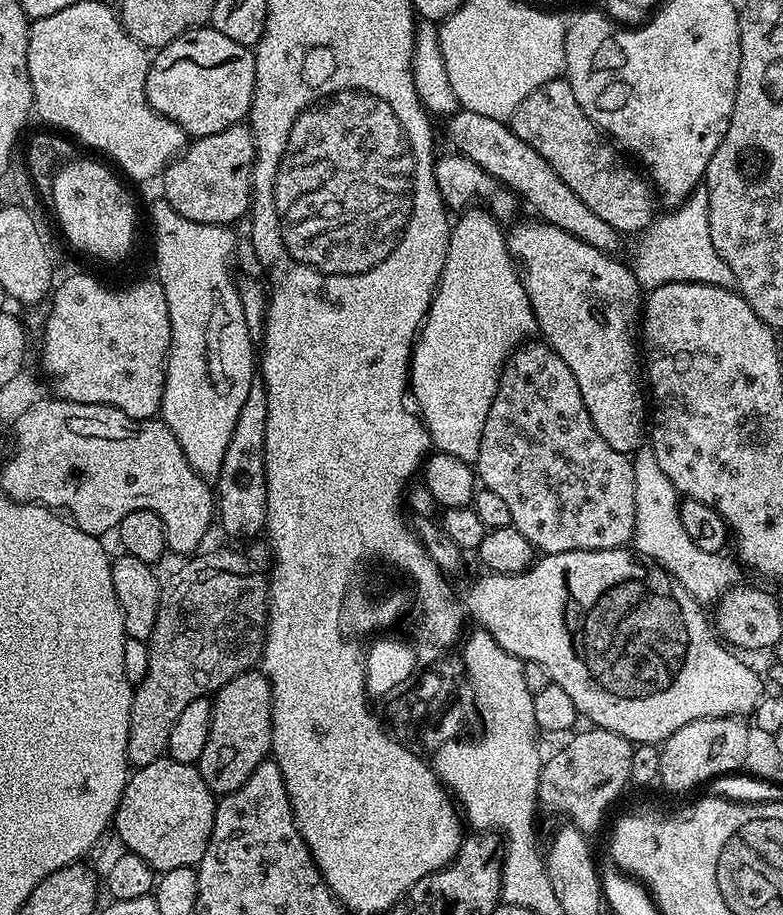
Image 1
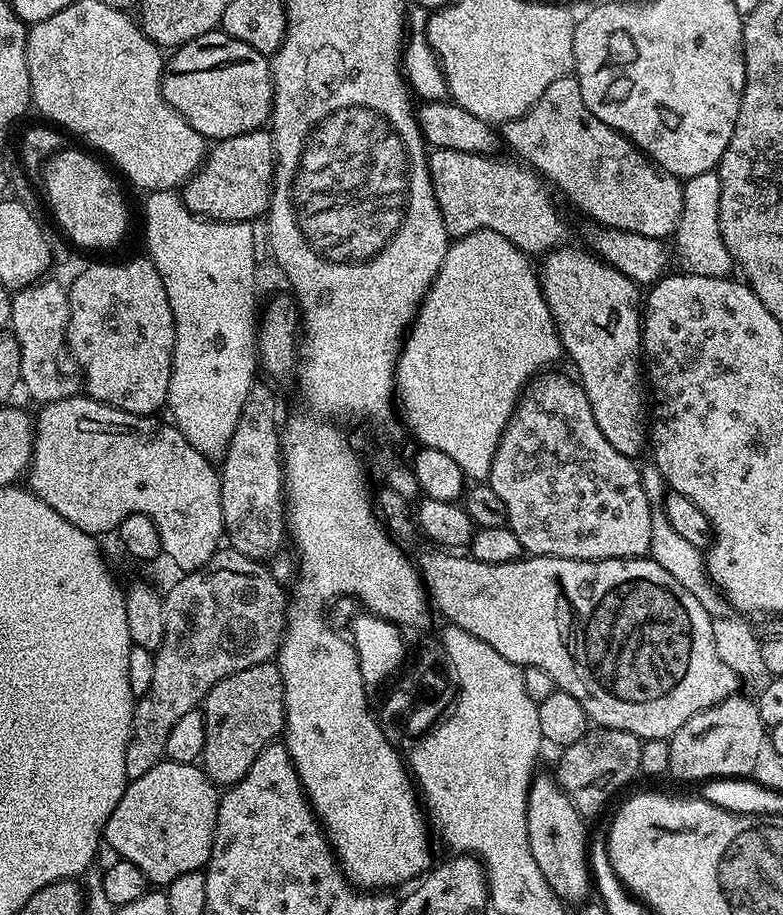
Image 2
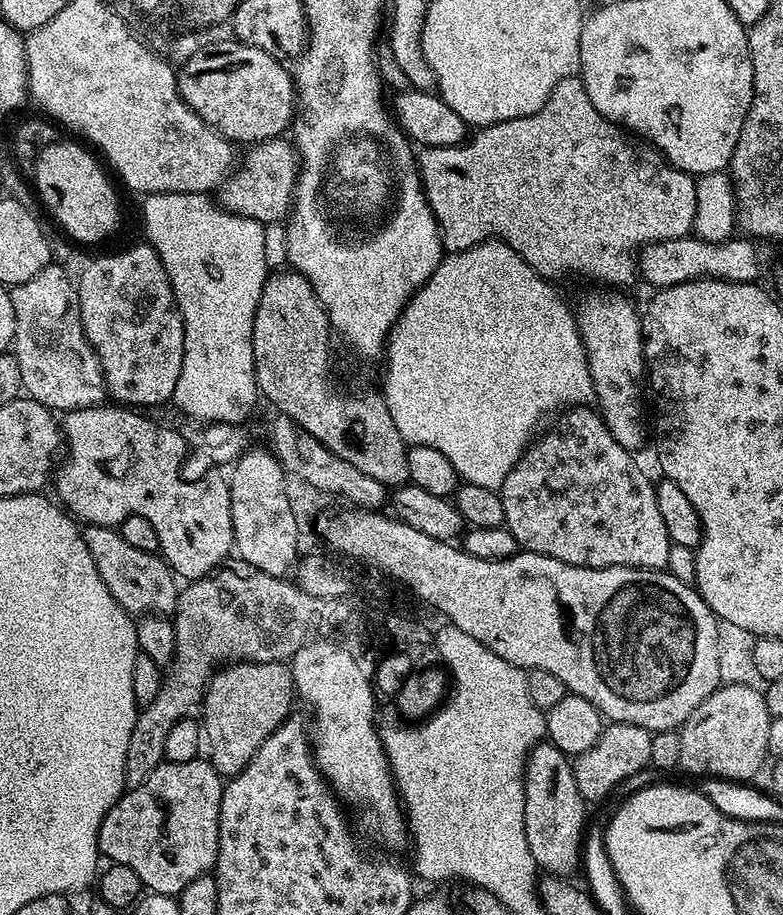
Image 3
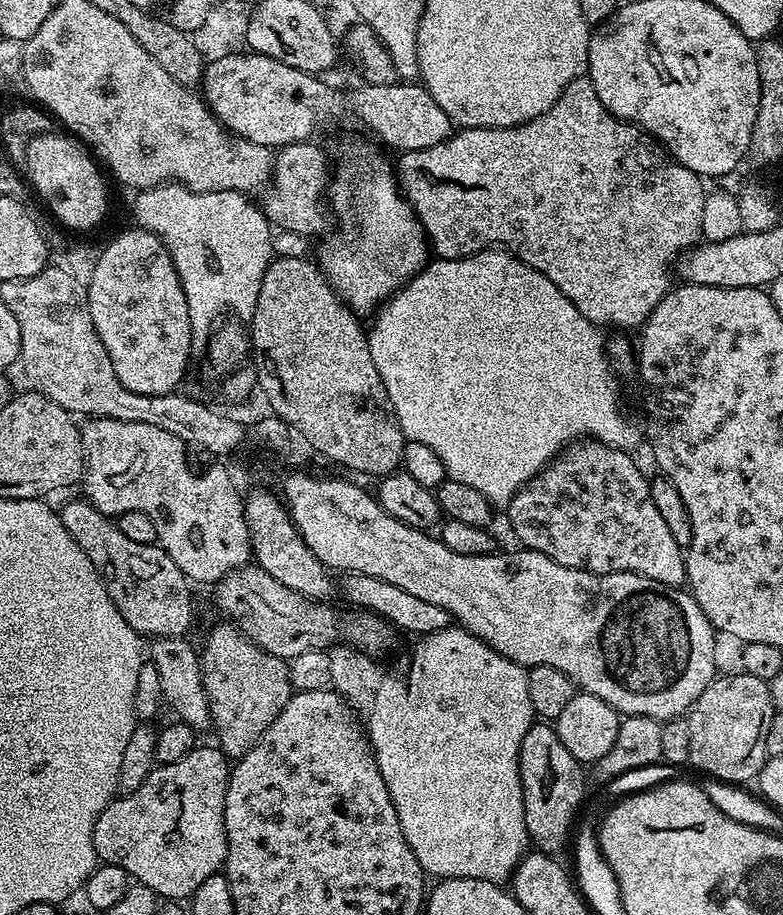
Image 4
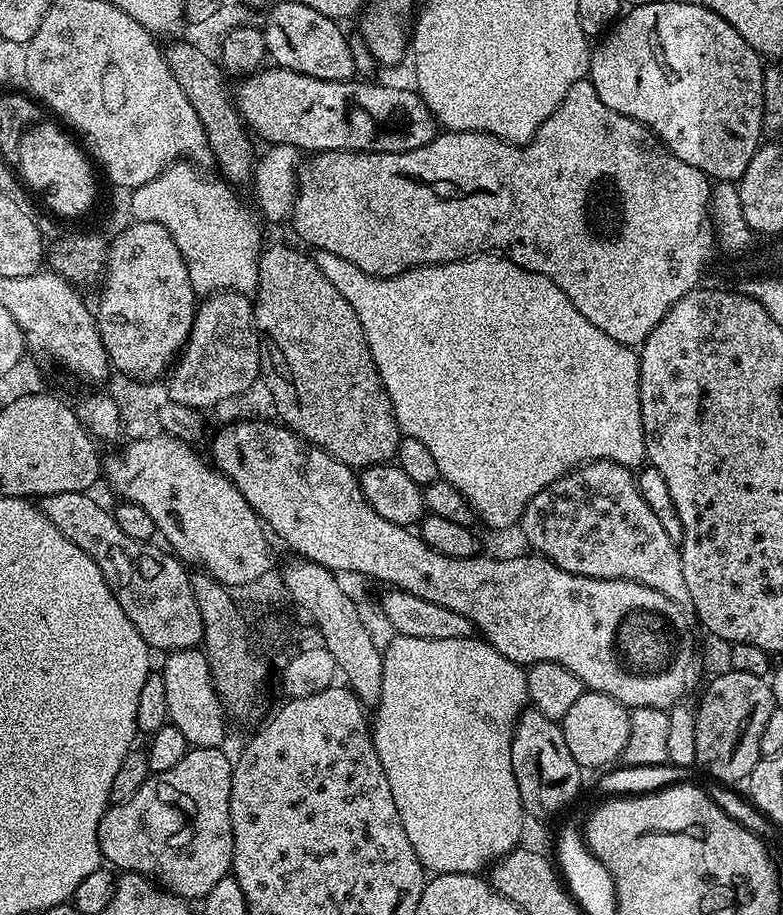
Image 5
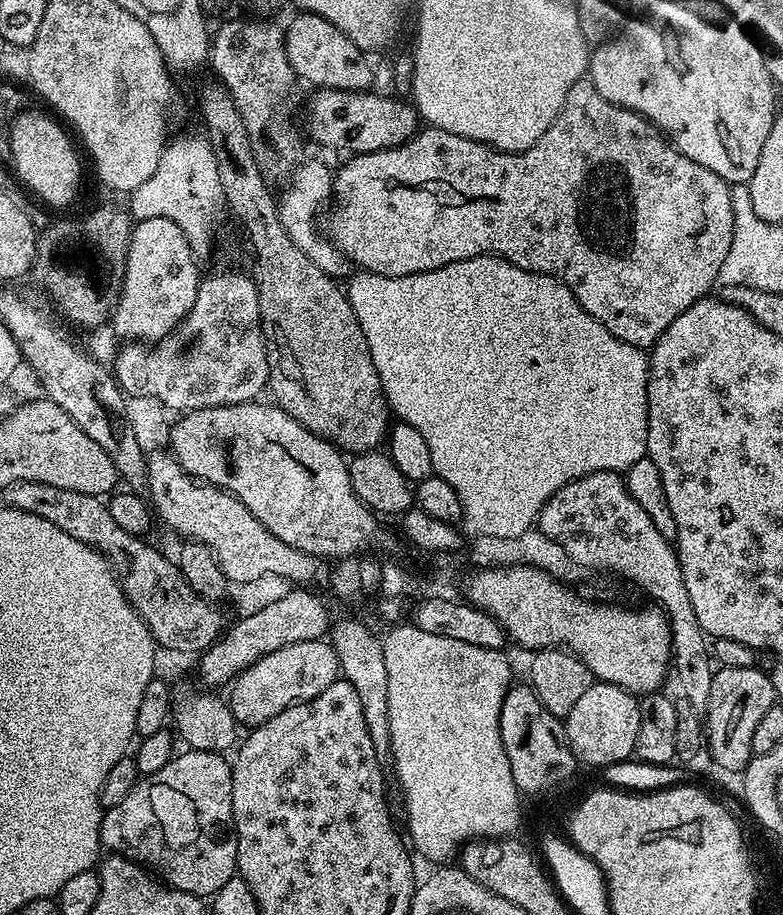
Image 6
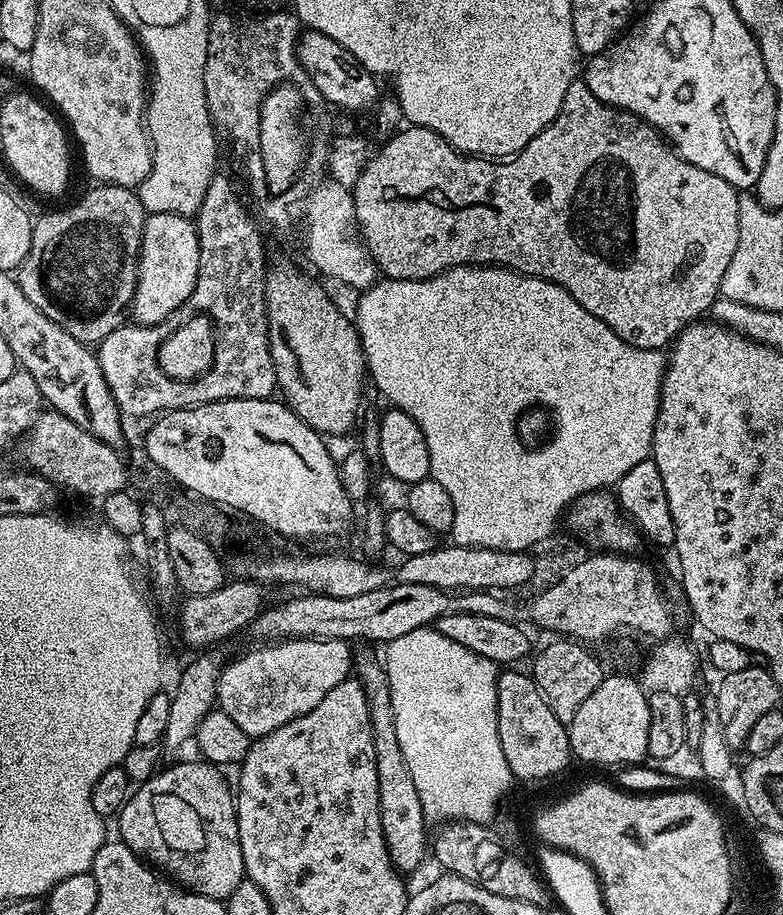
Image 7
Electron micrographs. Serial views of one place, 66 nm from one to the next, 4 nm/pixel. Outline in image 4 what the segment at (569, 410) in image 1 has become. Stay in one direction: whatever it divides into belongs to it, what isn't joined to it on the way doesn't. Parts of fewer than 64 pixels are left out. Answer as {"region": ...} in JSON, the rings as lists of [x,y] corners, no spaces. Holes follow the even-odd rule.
{"region":[[[576,438],[565,444],[561,452],[528,484],[523,484],[506,506],[507,523],[517,535],[519,543],[529,552],[546,554],[554,562],[567,568],[605,576],[629,572],[642,574],[654,582],[662,582],[671,588],[685,583],[685,549],[674,542],[658,506],[650,498],[650,480],[636,465],[631,451],[612,448],[600,440]]]}

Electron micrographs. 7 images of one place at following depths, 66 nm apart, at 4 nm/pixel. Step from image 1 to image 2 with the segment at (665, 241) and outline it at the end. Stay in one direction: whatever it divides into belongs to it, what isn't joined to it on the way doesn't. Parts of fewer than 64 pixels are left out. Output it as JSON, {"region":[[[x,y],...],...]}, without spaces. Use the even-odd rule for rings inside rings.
{"region":[[[713,170],[706,174],[694,175],[689,177],[683,185],[683,212],[680,215],[679,224],[674,233],[674,241],[676,240],[676,248],[674,244],[675,253],[677,250],[688,272],[697,273],[704,277],[729,277],[734,270],[734,261],[722,242],[721,228],[718,222],[718,206],[721,204],[719,173]]]}

